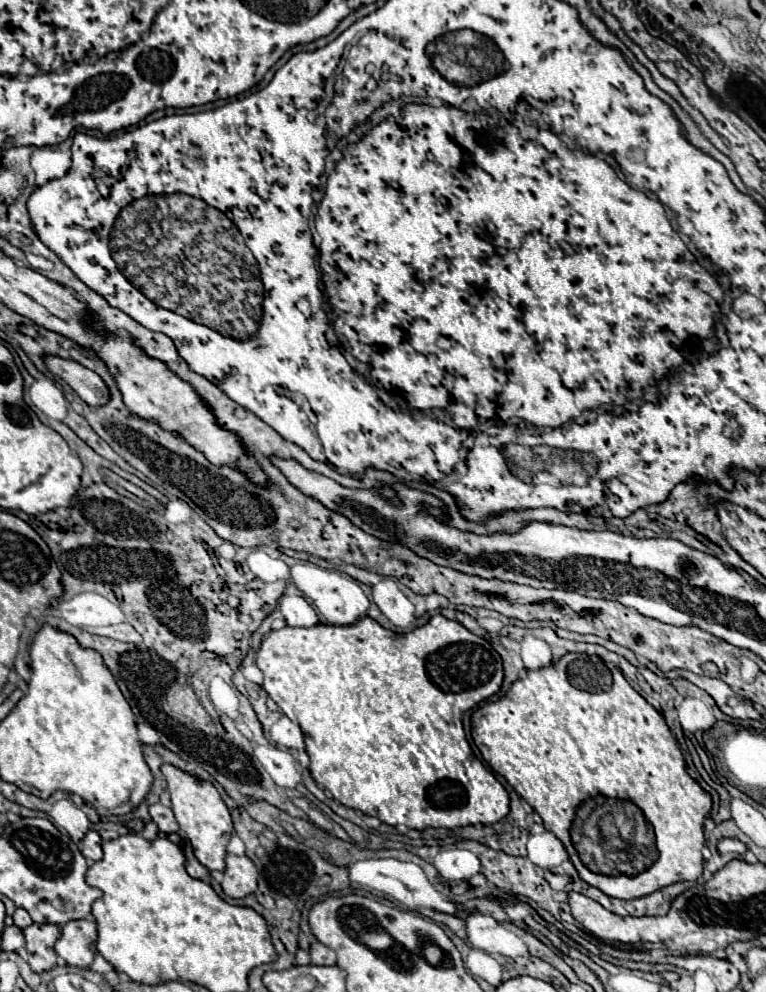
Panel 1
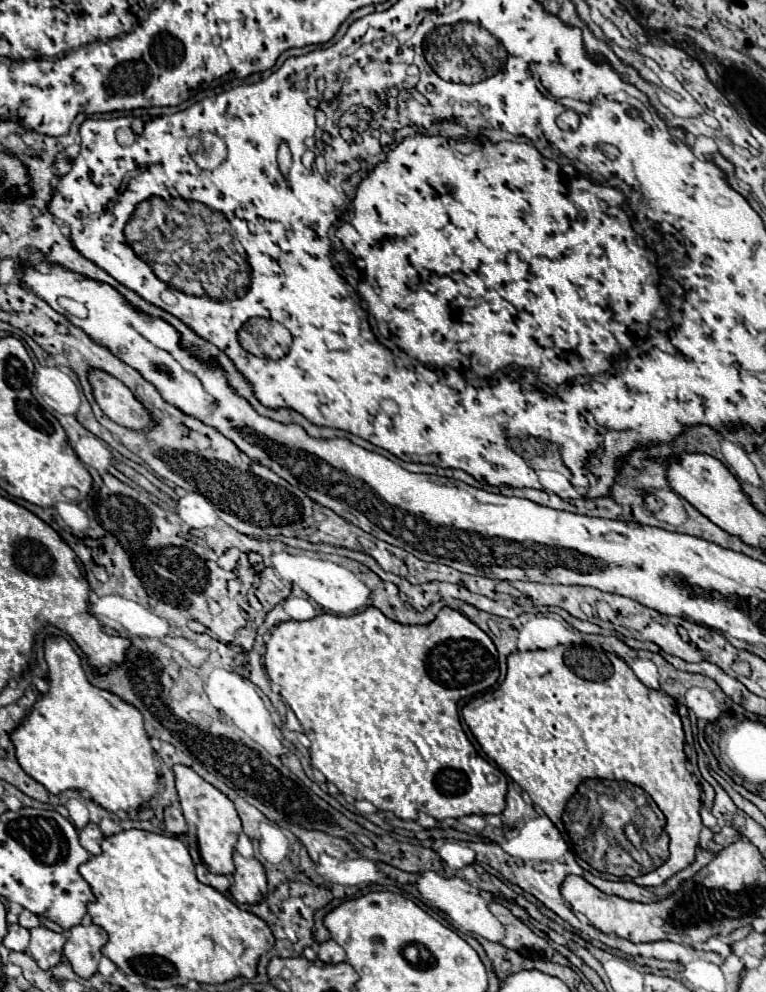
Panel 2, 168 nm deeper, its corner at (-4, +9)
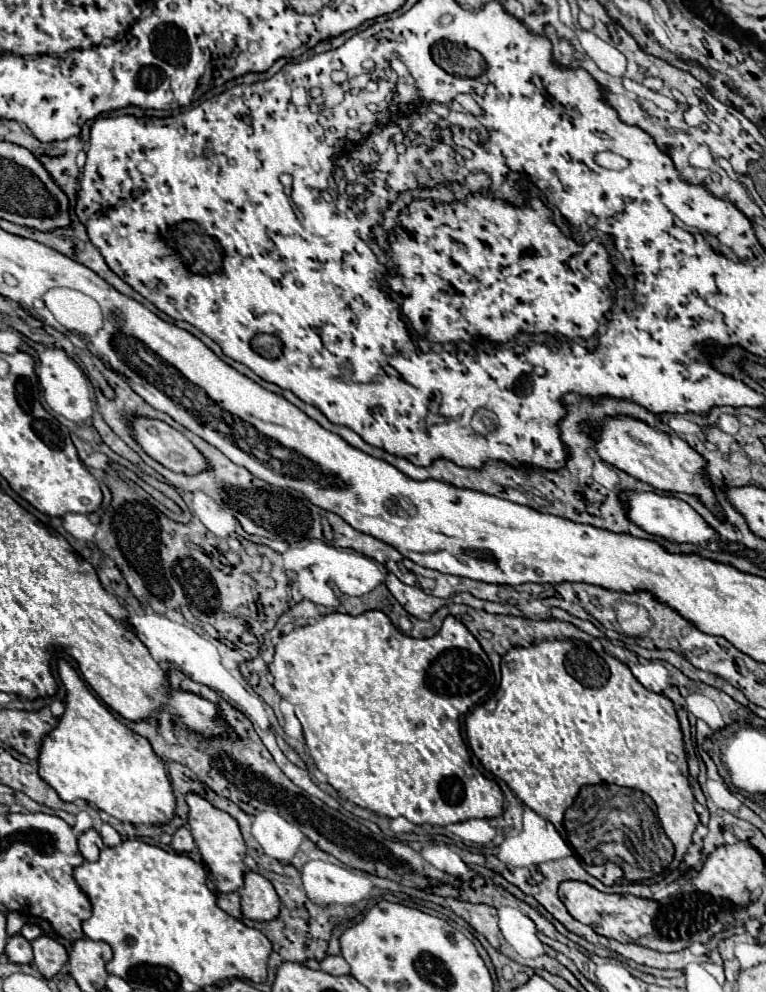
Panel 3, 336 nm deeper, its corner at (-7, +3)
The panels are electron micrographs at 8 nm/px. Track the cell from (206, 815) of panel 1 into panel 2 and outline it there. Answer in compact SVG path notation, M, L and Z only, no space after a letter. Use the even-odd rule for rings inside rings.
M175 765L173 771L175 771L179 803L181 803L185 821L191 829L191 835L197 837L199 855L201 855L203 863L209 867L211 873L223 873L223 875L233 873L235 867L233 867L231 855L235 849L237 835L241 833L241 819L237 815L233 801L227 795L223 795L217 787L213 787L211 783L201 779L193 769L189 769L185 765Z

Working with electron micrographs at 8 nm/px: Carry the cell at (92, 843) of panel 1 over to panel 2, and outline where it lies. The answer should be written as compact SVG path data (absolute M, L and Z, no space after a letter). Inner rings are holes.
M89 823L87 827L83 827L79 831L79 841L91 855L99 855L101 853L101 841L103 841L103 833L101 833L99 825Z

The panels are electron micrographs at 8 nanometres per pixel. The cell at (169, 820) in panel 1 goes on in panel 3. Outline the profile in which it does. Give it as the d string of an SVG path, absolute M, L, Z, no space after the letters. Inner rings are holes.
M180 827L172 837L172 849L178 853L190 853L194 847L196 845L194 845L194 839L192 839L188 827Z

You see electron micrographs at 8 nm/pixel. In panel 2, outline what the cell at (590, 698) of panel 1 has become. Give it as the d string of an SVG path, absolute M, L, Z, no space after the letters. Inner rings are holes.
M557 645L553 649L513 653L507 659L505 681L491 695L493 697L483 701L479 707L471 707L471 703L467 703L463 707L463 717L487 757L493 759L515 783L519 783L523 791L529 793L533 803L543 809L543 813L555 823L557 829L563 829L561 815L567 799L575 793L579 781L591 777L629 781L639 785L653 797L659 809L663 809L663 815L667 817L665 833L670 839L670 856L661 867L645 875L635 878L625 876L621 879L609 873L599 873L585 861L579 861L583 869L607 881L633 881L641 887L655 887L695 861L699 833L703 827L699 815L701 787L693 781L685 767L685 735L675 701L671 697L647 689L623 659L615 655L609 657L607 653L595 651L589 645Z

